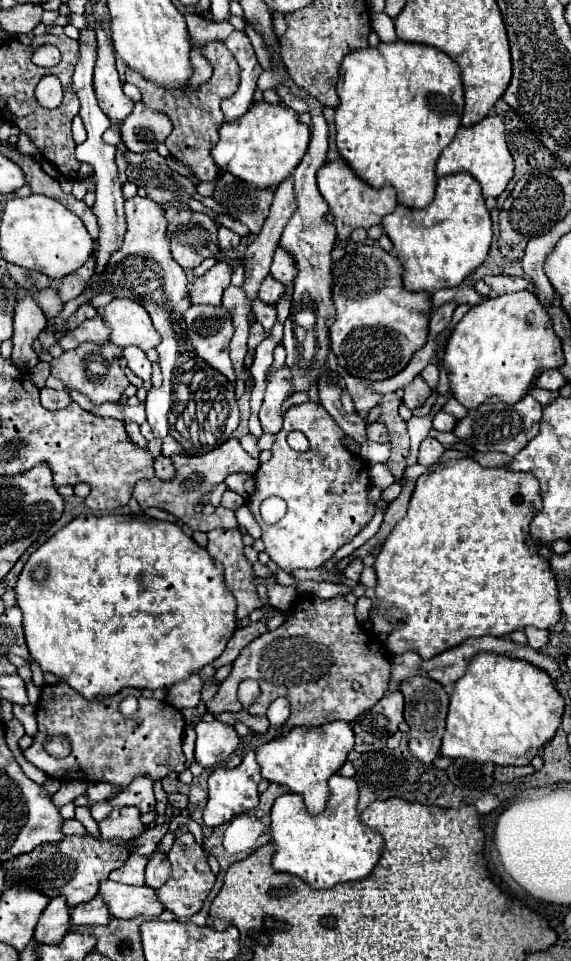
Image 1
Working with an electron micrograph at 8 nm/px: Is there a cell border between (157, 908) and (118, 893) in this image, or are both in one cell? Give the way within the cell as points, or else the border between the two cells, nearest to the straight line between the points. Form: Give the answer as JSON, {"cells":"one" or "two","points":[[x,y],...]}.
{"cells":"one","points":[[136,898]]}

